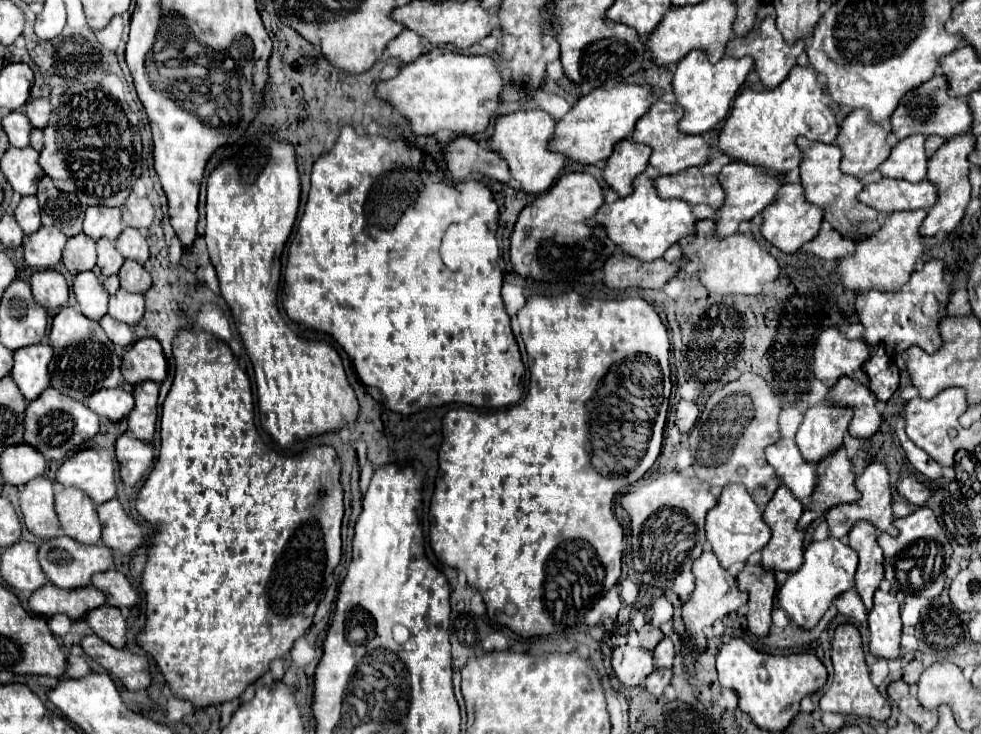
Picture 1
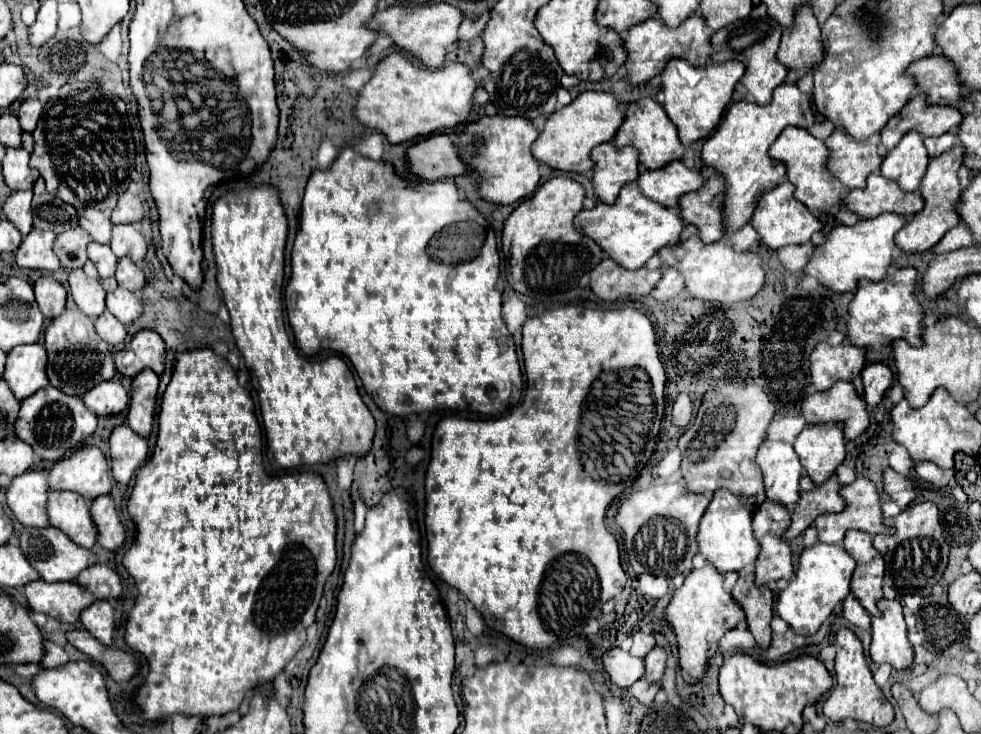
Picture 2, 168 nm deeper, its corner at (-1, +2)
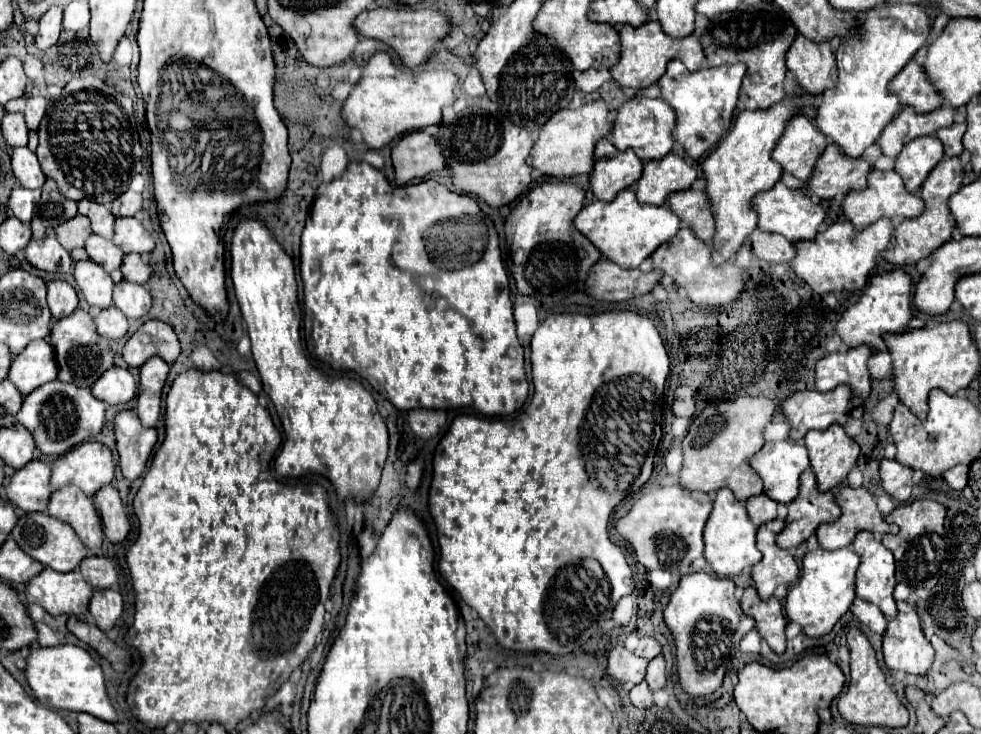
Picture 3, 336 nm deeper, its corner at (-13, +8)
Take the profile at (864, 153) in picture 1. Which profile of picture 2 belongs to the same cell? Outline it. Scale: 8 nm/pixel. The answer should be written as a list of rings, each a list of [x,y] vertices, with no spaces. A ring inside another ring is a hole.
[[[834,129],[834,133],[824,143],[830,149],[828,167],[846,189],[864,187],[868,175],[878,171],[882,163],[874,143],[856,141],[844,129]]]

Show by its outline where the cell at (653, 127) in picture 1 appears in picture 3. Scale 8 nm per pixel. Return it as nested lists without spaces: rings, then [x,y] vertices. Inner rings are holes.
[[[632,97],[630,101],[626,101],[614,119],[612,125],[612,143],[620,149],[634,149],[634,153],[642,159],[642,161],[652,161],[652,159],[660,159],[666,157],[674,145],[672,139],[672,129],[676,123],[676,115],[672,111],[672,107],[668,107],[666,101],[662,99],[648,99],[648,97]]]

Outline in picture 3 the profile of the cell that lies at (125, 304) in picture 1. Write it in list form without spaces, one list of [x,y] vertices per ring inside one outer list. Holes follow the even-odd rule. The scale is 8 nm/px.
[[[120,281],[114,285],[114,305],[128,317],[144,317],[150,309],[150,293],[144,285]]]

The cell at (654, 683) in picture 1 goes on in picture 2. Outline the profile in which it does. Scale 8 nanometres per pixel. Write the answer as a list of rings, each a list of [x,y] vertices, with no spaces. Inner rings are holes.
[[[640,679],[640,681],[636,681],[636,683],[630,687],[632,695],[634,695],[640,703],[644,703],[644,705],[652,705],[652,703],[654,703],[654,695],[658,693],[658,689],[660,689],[660,683],[650,683],[650,681],[646,681],[646,679]]]

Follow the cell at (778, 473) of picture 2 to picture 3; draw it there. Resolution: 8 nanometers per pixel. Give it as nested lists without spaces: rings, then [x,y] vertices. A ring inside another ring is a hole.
[[[778,441],[764,443],[750,465],[764,483],[764,495],[776,503],[790,503],[798,493],[800,473],[810,467],[810,461],[802,443]]]

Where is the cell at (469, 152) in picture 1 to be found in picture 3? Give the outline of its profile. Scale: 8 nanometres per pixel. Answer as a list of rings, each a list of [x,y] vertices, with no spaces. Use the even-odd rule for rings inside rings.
[[[406,133],[392,147],[392,165],[394,165],[394,183],[404,185],[412,179],[422,179],[432,171],[444,171],[444,157],[436,139],[422,133]]]

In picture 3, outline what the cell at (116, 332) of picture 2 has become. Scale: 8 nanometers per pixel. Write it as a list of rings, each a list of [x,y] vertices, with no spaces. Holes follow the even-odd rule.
[[[114,305],[108,307],[108,309],[102,309],[94,317],[94,321],[96,321],[96,331],[102,337],[108,337],[108,339],[120,339],[128,331],[128,319]]]

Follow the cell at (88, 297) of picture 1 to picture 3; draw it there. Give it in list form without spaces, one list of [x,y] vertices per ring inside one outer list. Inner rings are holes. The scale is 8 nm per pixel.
[[[90,259],[76,261],[74,279],[76,279],[84,299],[88,301],[88,305],[98,307],[98,309],[106,309],[108,305],[112,305],[114,283],[112,283],[110,275],[104,269],[100,269],[100,265],[96,265]]]

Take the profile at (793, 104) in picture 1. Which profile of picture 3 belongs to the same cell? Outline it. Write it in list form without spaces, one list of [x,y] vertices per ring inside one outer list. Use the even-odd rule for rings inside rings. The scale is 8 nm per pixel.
[[[784,99],[766,111],[742,111],[734,121],[732,131],[728,131],[718,147],[702,161],[702,171],[706,179],[704,191],[708,195],[708,203],[716,221],[716,233],[712,239],[714,265],[722,265],[732,259],[746,237],[750,237],[750,233],[756,229],[758,217],[756,211],[750,209],[750,201],[756,193],[770,189],[782,175],[782,167],[772,161],[770,153],[780,139],[786,121],[794,115],[798,103],[798,99]]]

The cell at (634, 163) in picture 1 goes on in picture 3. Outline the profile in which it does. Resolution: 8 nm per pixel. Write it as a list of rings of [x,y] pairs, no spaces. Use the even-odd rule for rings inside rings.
[[[606,137],[594,149],[590,189],[596,199],[612,201],[618,191],[632,187],[642,175],[642,161],[632,151],[618,151]]]

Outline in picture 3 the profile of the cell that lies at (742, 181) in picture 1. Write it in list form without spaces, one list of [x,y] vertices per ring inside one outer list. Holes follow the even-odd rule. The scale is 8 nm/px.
[[[680,191],[680,193],[672,193],[668,197],[668,207],[672,209],[672,213],[692,229],[692,233],[708,243],[712,239],[714,233],[714,223],[712,223],[712,211],[708,207],[708,199],[704,191]]]

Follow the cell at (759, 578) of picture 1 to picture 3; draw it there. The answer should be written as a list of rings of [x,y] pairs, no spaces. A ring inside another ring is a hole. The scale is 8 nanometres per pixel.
[[[748,587],[748,589],[744,589],[740,607],[742,607],[744,615],[748,615],[756,621],[756,631],[770,645],[770,649],[774,653],[782,655],[786,649],[786,637],[784,637],[786,619],[782,615],[780,601],[776,597],[770,597],[768,601],[760,601],[756,589]]]

